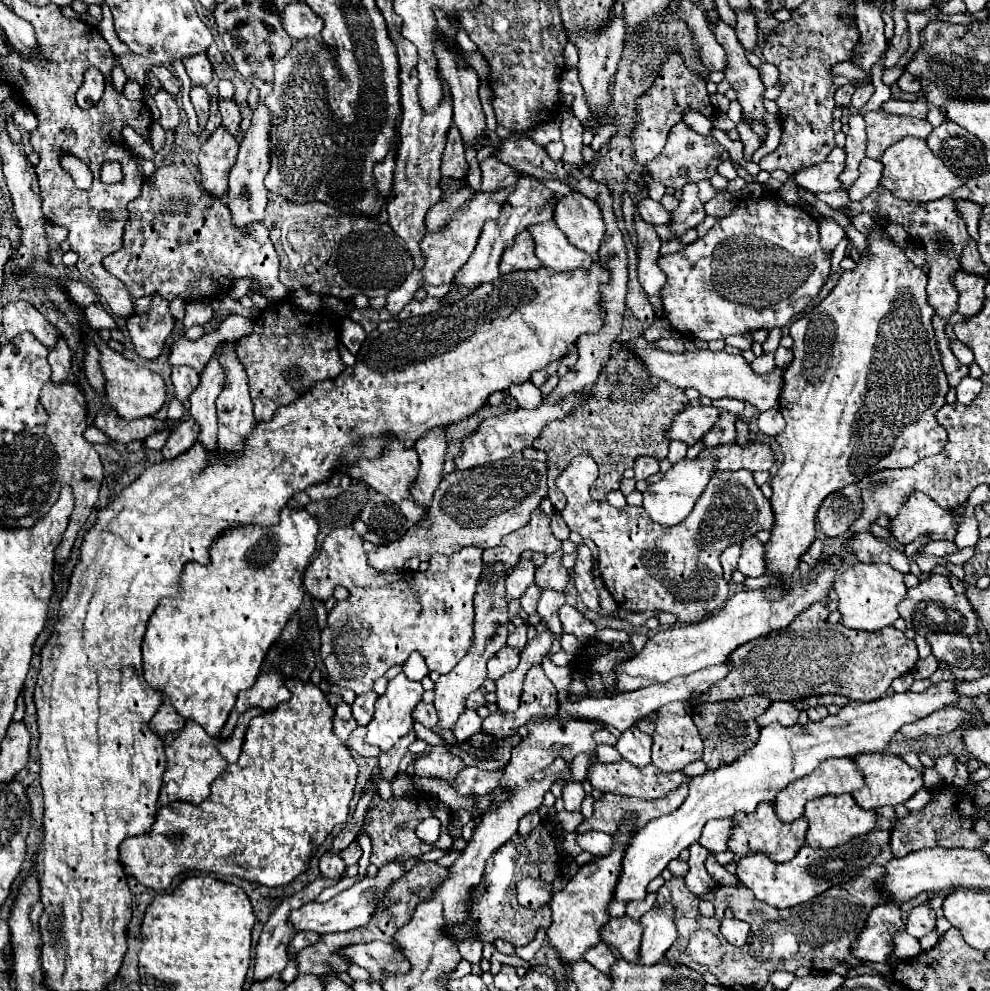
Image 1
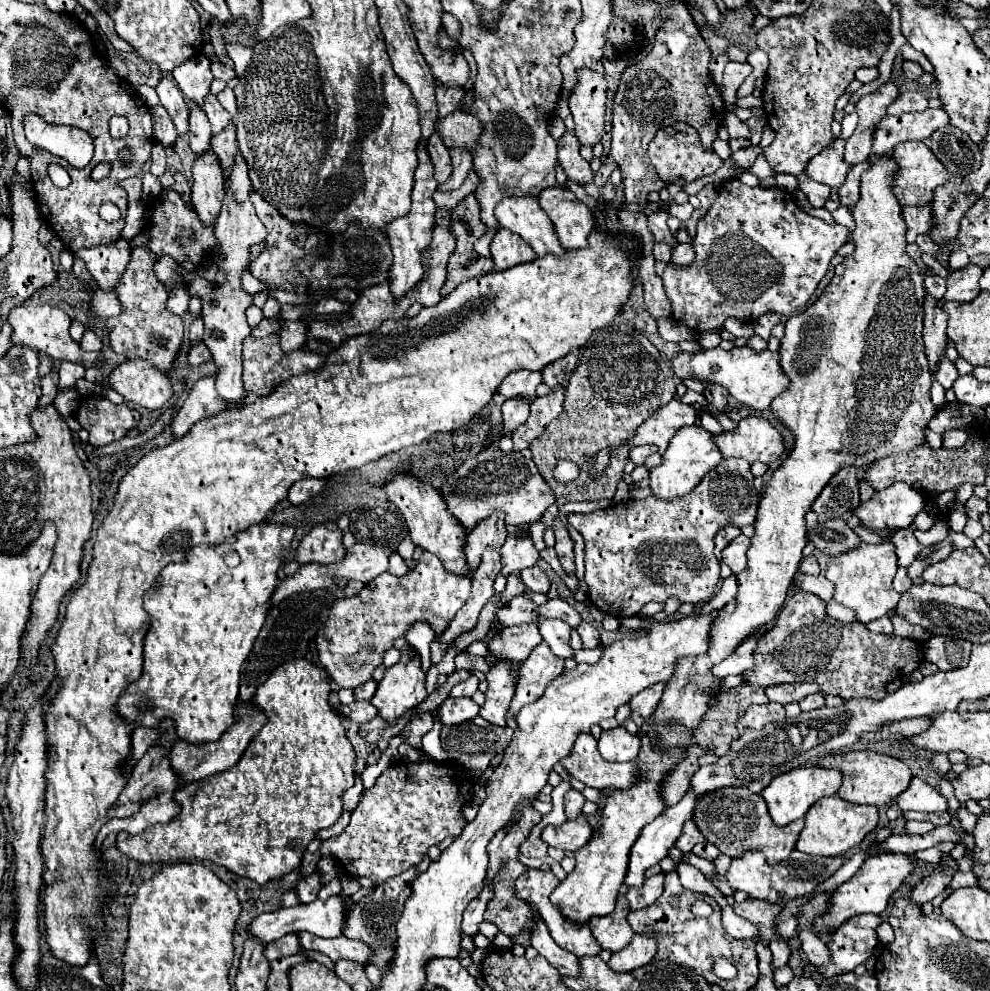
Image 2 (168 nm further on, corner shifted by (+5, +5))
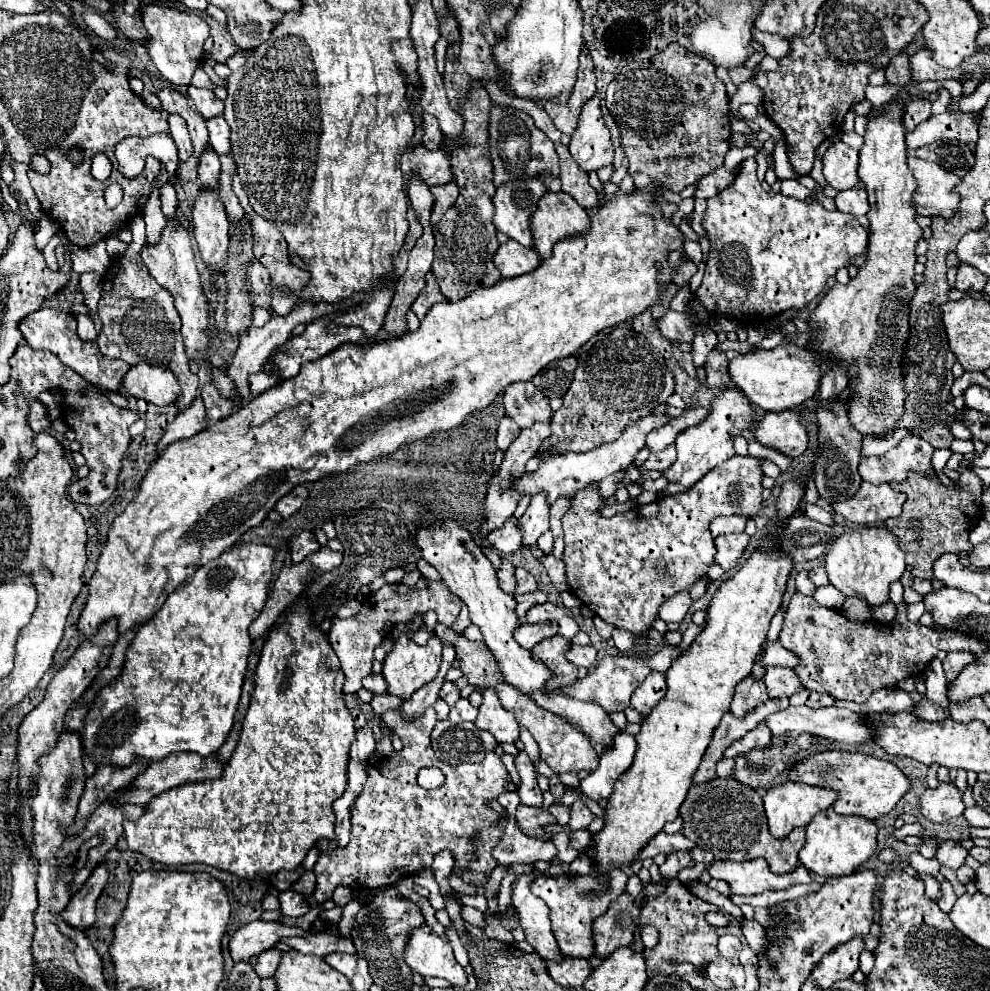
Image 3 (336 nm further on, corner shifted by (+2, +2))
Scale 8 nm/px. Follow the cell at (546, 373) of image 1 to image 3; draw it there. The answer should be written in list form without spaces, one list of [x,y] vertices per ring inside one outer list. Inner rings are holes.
[[[513,382],[503,390],[503,404],[507,416],[511,416],[521,428],[531,426],[537,420],[549,420],[553,410],[549,398],[531,382]]]

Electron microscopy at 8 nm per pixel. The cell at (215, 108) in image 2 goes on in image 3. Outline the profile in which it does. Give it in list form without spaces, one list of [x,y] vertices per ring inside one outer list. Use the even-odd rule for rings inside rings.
[[[215,116],[215,118],[209,118],[207,120],[207,128],[209,128],[209,144],[213,146],[213,150],[217,150],[219,156],[227,154],[229,152],[229,134],[231,134],[231,128],[229,124],[225,122],[223,116]]]

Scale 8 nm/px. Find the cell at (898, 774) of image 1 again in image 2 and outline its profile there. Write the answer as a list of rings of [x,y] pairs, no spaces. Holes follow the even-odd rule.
[[[848,751],[848,753],[836,753],[836,755],[826,755],[816,767],[822,769],[836,769],[842,773],[842,789],[838,789],[838,795],[844,801],[850,803],[866,803],[866,805],[876,805],[876,807],[886,807],[890,805],[902,791],[908,789],[912,773],[906,763],[874,753],[874,751]]]

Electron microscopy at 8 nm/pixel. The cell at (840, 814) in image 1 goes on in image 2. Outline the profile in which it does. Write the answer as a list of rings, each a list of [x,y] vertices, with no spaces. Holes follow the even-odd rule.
[[[838,795],[822,797],[806,813],[806,825],[800,831],[796,849],[818,857],[836,857],[854,849],[878,825],[878,809],[874,805],[854,805]]]

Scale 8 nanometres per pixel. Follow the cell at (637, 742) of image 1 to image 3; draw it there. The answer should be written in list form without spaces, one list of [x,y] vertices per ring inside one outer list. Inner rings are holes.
[[[627,732],[615,734],[611,744],[613,746],[605,748],[605,752],[601,754],[597,772],[591,772],[587,778],[581,780],[581,790],[593,800],[611,796],[617,778],[631,766],[637,750],[635,738]]]

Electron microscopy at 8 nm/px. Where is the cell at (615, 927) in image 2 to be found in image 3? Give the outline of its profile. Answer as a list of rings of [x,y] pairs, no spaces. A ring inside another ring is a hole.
[[[623,892],[609,904],[609,910],[593,920],[595,956],[607,958],[617,948],[633,944],[633,932],[639,922],[639,906],[633,896]]]

